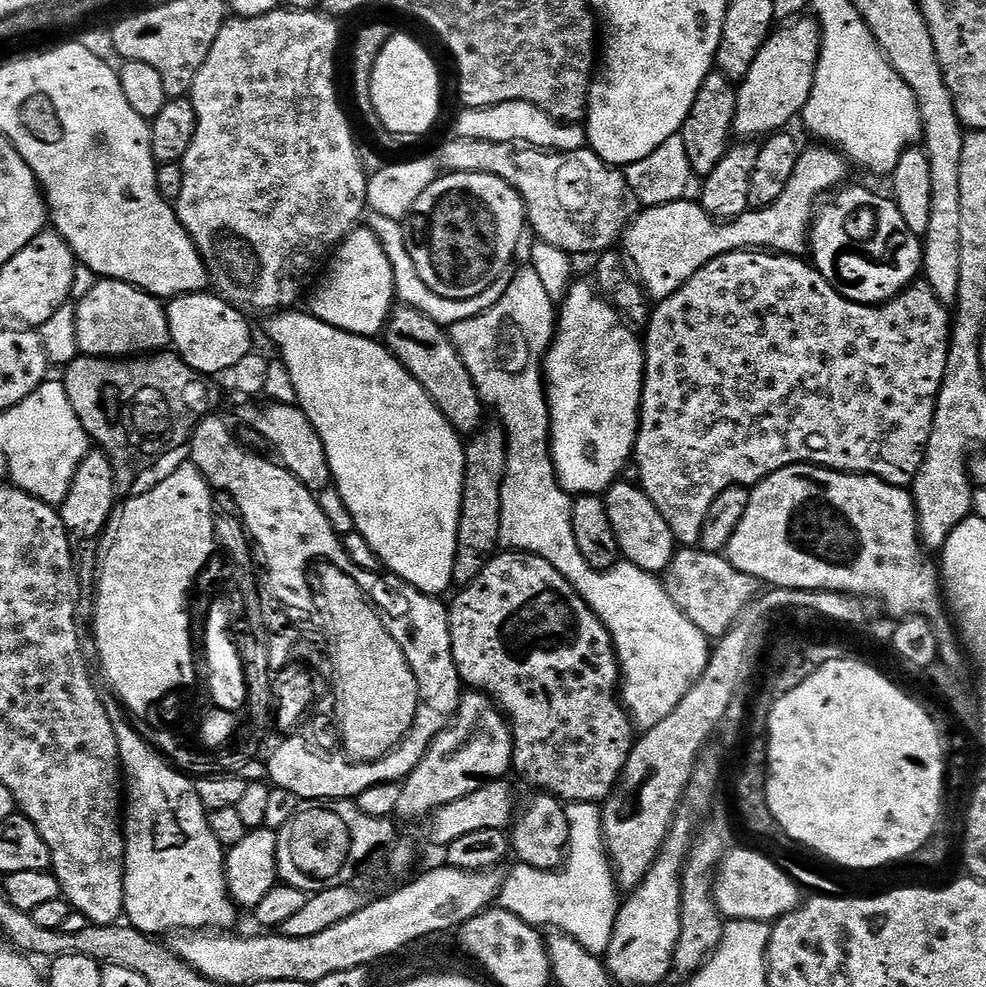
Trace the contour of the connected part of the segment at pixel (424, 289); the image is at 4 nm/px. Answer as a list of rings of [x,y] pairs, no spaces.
[[[371,211],[366,220],[367,227],[371,229],[379,241],[382,242],[383,249],[386,250],[386,256],[391,262],[391,269],[394,270],[396,295],[401,305],[414,309],[415,312],[421,312],[434,322],[445,326],[451,326],[458,322],[466,322],[466,318],[474,318],[478,314],[482,314],[486,310],[490,310],[490,306],[494,306],[494,302],[498,302],[498,298],[502,298],[502,293],[491,292],[490,289],[482,290],[482,294],[478,294],[474,298],[462,298],[461,300],[451,300],[450,298],[442,298],[438,294],[434,294],[434,290],[430,290],[430,286],[426,286],[418,274],[418,268],[414,264],[410,252],[406,249],[406,240],[403,223],[399,220],[387,218],[387,216]]]

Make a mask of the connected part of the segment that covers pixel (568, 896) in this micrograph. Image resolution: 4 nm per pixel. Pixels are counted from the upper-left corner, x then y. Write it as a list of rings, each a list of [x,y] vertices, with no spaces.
[[[569,803],[566,810],[570,838],[563,865],[554,871],[542,871],[517,863],[516,868],[503,877],[496,900],[499,907],[532,927],[550,926],[553,931],[574,938],[588,953],[603,957],[613,937],[620,892],[604,845],[602,810],[599,805],[588,803]]]

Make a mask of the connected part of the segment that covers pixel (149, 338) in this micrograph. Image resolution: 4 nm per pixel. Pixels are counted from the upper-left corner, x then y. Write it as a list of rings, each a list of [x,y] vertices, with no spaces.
[[[100,278],[95,283],[96,285],[81,300],[75,301],[79,355],[101,358],[139,358],[145,354],[163,352],[171,345],[172,335],[168,325],[168,309],[157,297],[121,280]]]

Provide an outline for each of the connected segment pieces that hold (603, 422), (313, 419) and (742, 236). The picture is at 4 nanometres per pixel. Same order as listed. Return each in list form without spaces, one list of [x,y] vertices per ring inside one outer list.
[[[573,283],[563,300],[559,301],[556,337],[552,339],[552,345],[548,348],[548,355],[544,357],[544,383],[548,393],[548,409],[552,423],[552,461],[556,471],[556,479],[559,480],[565,492],[573,497],[603,494],[607,492],[610,485],[621,479],[624,469],[629,466],[636,451],[636,435],[640,425],[640,399],[644,389],[644,345],[641,337],[635,336],[632,333],[635,331],[629,327],[623,315],[617,312],[616,307],[608,303],[591,283],[588,284]]]
[[[281,310],[269,315],[264,324],[264,332],[272,339],[272,344],[277,348],[279,359],[283,360],[286,370],[290,370],[290,382],[294,382],[296,391],[296,404],[306,414],[308,421],[318,430],[318,438],[322,438],[322,446],[326,450],[328,465],[332,471],[332,484],[342,494],[342,502],[346,502],[346,510],[356,523],[356,531],[370,542],[370,550],[378,554],[381,565],[389,568],[391,575],[398,580],[405,580],[411,588],[419,592],[425,592],[427,596],[443,597],[447,588],[453,587],[452,575],[454,574],[454,558],[456,557],[456,543],[458,542],[458,518],[462,506],[462,486],[464,485],[464,449],[465,441],[460,433],[455,432],[446,422],[446,418],[434,406],[434,402],[422,390],[418,381],[409,374],[388,351],[383,343],[367,336],[355,336],[349,332],[338,330],[326,322],[322,322],[317,316],[307,311],[296,312],[297,310]]]
[[[805,147],[801,151],[798,166],[794,166],[794,175],[790,177],[790,182],[786,182],[786,190],[782,190],[782,198],[778,198],[778,202],[765,208],[743,212],[736,220],[727,222],[715,220],[710,214],[706,214],[706,210],[700,203],[692,201],[691,204],[691,199],[688,198],[675,200],[657,208],[644,208],[624,233],[622,248],[640,283],[648,291],[649,297],[656,302],[666,299],[670,294],[677,292],[690,278],[694,278],[694,274],[698,274],[702,266],[706,266],[711,260],[727,252],[767,250],[786,256],[800,256],[803,248],[805,251],[810,244],[810,229],[814,223],[814,209],[817,207],[816,199],[823,192],[831,193],[839,189],[847,181],[844,179],[848,176],[848,168],[850,169],[849,161],[835,148],[816,147],[820,148]]]

